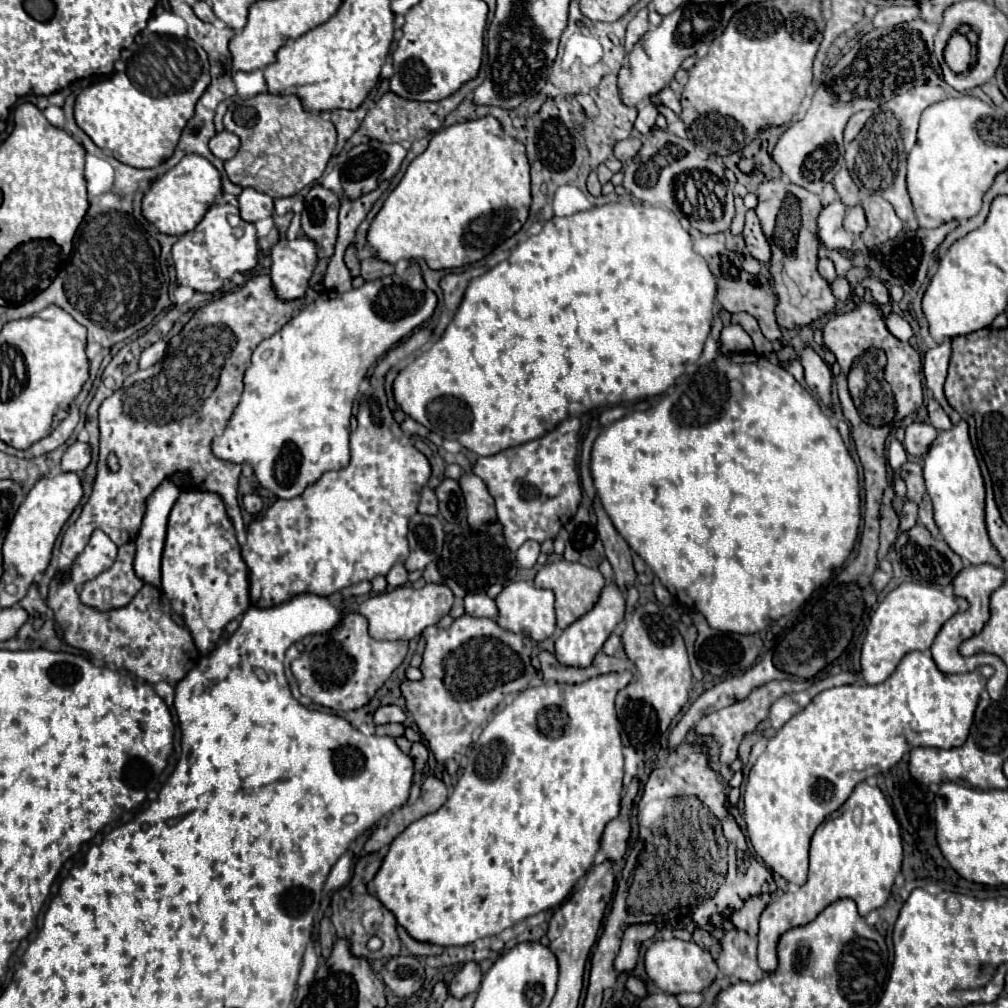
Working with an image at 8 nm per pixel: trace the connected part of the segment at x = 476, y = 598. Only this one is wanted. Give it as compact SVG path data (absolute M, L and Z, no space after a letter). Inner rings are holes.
M487 593L467 595L463 605L465 605L467 615L471 615L471 617L491 617L491 619L495 619L497 613L499 613L497 603L491 597L487 597Z

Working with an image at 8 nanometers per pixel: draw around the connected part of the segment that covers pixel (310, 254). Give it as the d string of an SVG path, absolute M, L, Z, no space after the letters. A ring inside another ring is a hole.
M281 239L273 245L271 257L271 281L273 291L281 301L295 301L305 297L309 279L317 263L317 245L311 239Z

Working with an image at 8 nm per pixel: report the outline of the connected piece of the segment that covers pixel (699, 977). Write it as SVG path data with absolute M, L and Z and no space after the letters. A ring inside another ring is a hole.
M657 939L643 955L643 963L645 963L645 971L647 975L655 981L655 985L669 993L669 995L677 995L677 993L685 993L685 991L703 991L707 989L715 975L717 975L717 965L711 957L709 951L705 951L703 947L699 947L693 941L681 941L681 939Z

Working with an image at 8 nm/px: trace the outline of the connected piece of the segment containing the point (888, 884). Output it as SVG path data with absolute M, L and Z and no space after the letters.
M865 781L859 783L849 799L813 833L807 883L795 893L783 893L765 907L759 921L759 967L765 973L775 971L779 937L793 927L811 923L829 903L837 899L853 899L861 915L883 907L891 895L895 875L901 869L901 859L901 833L891 807L879 787L871 787Z

